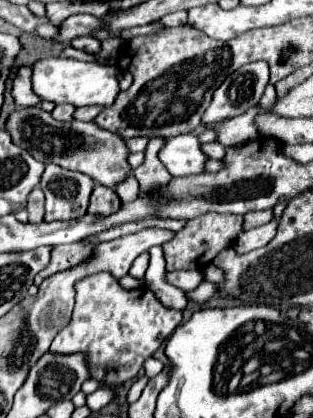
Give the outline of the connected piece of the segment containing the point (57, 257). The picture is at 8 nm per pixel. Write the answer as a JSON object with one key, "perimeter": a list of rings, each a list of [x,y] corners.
{"perimeter":[[[76,242],[72,246],[56,246],[52,248],[52,254],[50,254],[50,262],[44,270],[40,270],[36,274],[36,286],[42,284],[44,278],[60,272],[60,270],[66,270],[66,268],[72,268],[80,262],[84,262],[92,252],[92,244],[82,244],[82,242]]]}

